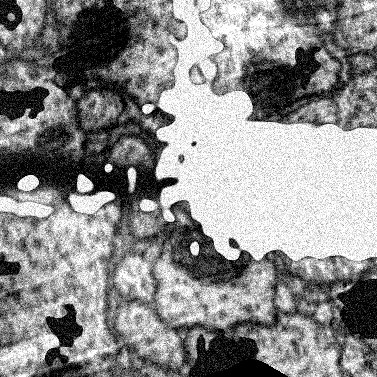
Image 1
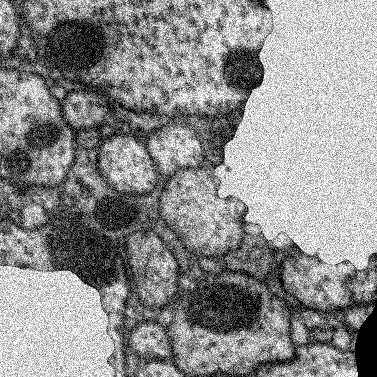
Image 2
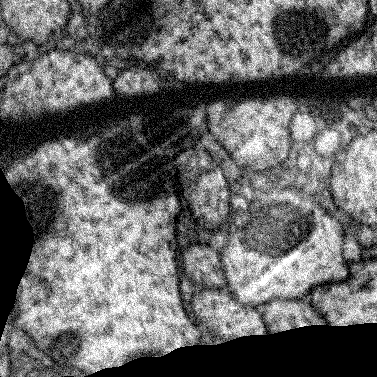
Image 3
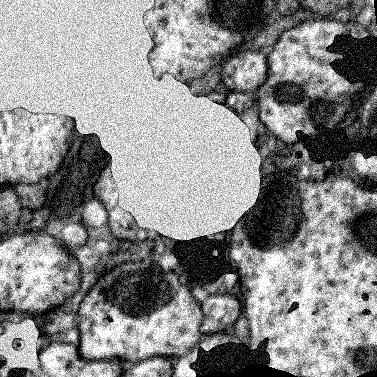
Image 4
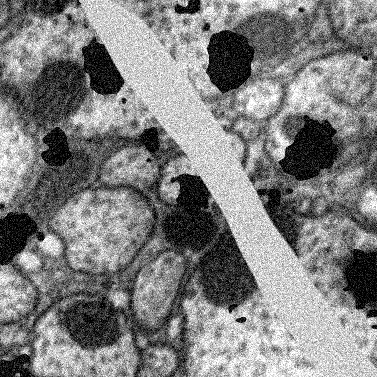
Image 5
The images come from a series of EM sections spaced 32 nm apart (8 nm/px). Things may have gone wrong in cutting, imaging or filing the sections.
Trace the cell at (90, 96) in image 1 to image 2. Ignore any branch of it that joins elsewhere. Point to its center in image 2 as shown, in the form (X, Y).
(82, 110)

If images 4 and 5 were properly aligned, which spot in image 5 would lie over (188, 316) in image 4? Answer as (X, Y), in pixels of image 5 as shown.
(127, 360)

